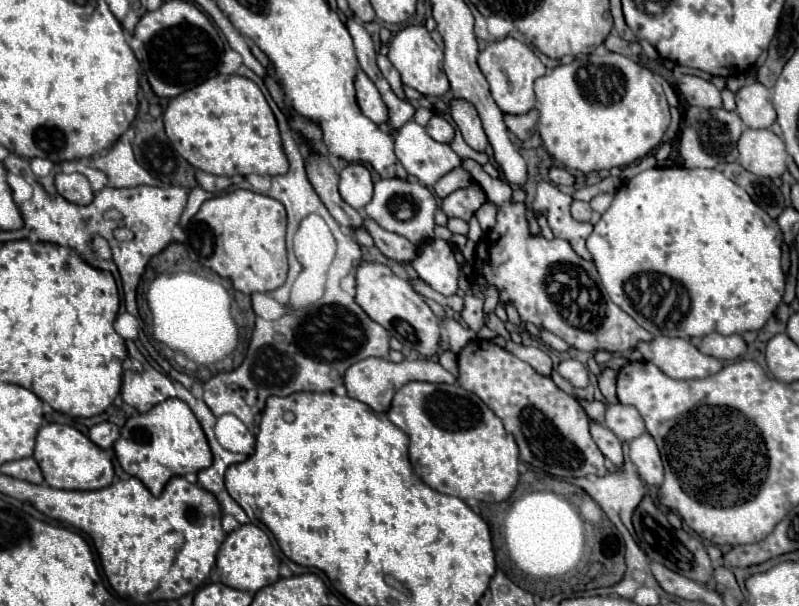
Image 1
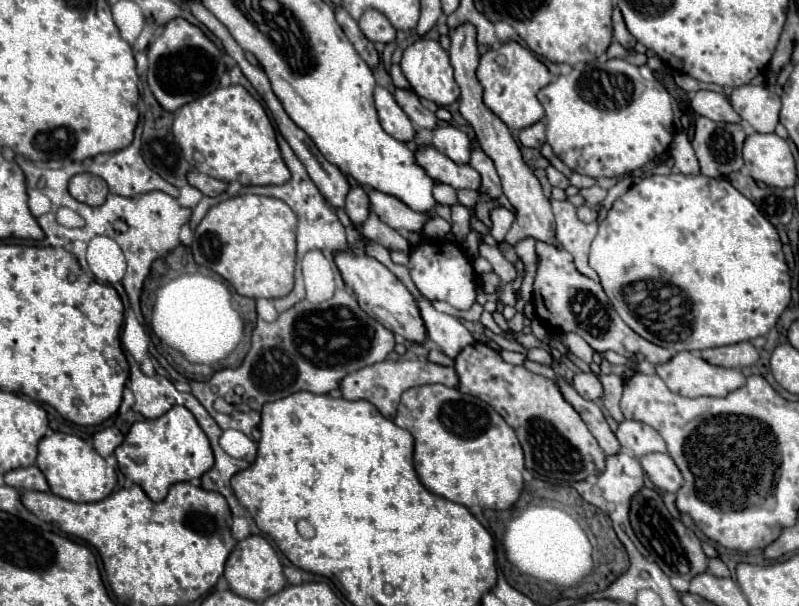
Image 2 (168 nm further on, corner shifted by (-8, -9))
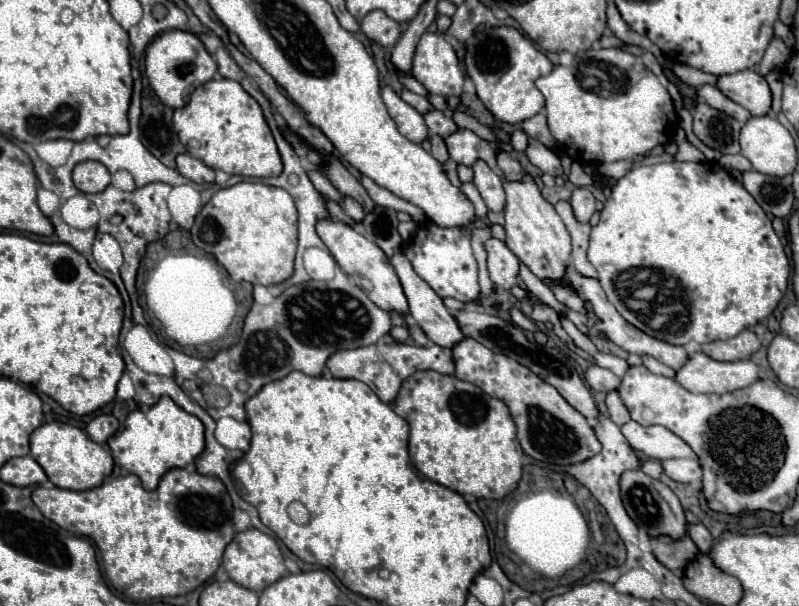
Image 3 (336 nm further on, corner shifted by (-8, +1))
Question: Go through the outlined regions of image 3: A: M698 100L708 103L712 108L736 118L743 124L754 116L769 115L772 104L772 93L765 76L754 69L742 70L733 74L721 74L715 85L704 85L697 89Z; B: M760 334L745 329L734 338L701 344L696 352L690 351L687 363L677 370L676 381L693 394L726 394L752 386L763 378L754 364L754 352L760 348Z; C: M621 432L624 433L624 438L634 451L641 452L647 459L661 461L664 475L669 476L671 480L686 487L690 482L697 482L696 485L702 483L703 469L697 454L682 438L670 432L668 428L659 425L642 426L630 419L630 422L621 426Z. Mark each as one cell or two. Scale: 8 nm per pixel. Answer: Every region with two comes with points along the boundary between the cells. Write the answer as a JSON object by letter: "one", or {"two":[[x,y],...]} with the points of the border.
{"A":{"two":[[715,84],[725,95],[753,114]]},"B":{"two":[[699,349],[720,361],[753,358]]},"C":{"two":[[698,460],[670,458],[661,461]]}}

